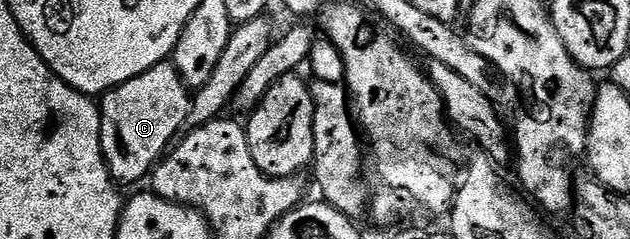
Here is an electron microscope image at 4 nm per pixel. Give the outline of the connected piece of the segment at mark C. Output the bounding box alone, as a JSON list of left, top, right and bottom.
[100,62,191,186]

